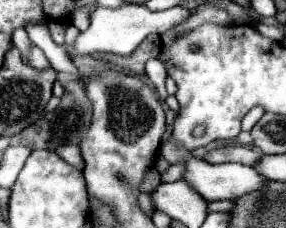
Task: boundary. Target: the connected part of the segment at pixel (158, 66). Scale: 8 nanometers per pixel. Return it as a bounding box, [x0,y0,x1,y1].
[145,60,167,100]

